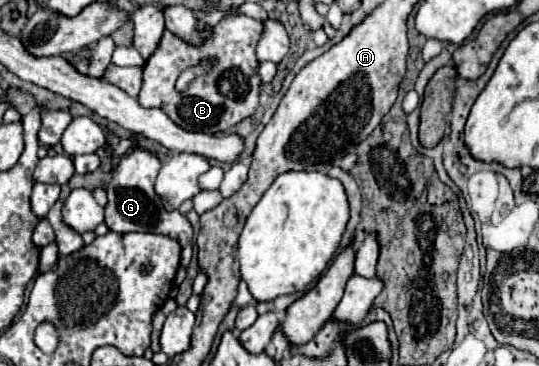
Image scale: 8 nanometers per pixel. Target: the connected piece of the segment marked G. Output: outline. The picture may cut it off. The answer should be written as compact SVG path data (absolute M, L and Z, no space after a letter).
M137 147L131 153L127 153L125 157L121 157L121 161L117 163L117 167L113 171L113 177L111 177L111 181L107 183L107 189L105 189L107 191L107 199L109 199L109 203L105 205L105 223L115 233L145 231L145 233L169 235L169 237L177 239L181 243L181 247L185 247L185 245L191 244L192 242L193 229L185 215L181 215L179 211L167 211L165 205L163 205L163 199L155 193L155 177L157 177L159 167L161 167L161 159L153 151L143 149L143 147Z

